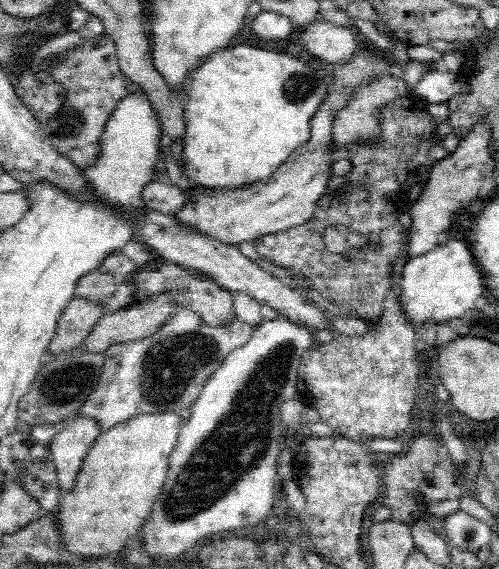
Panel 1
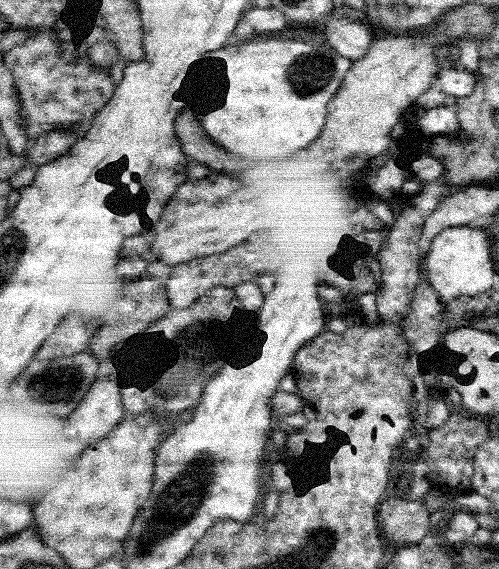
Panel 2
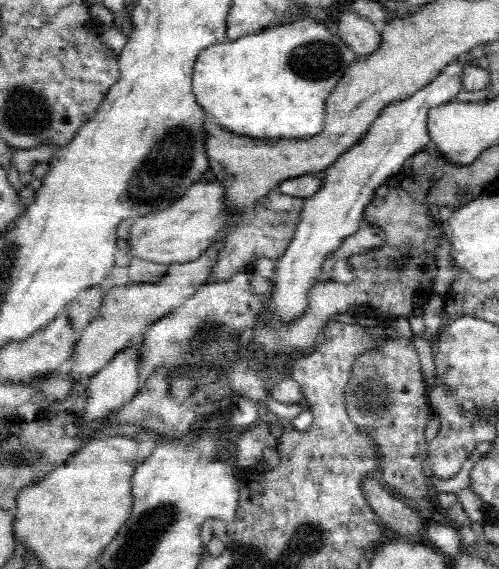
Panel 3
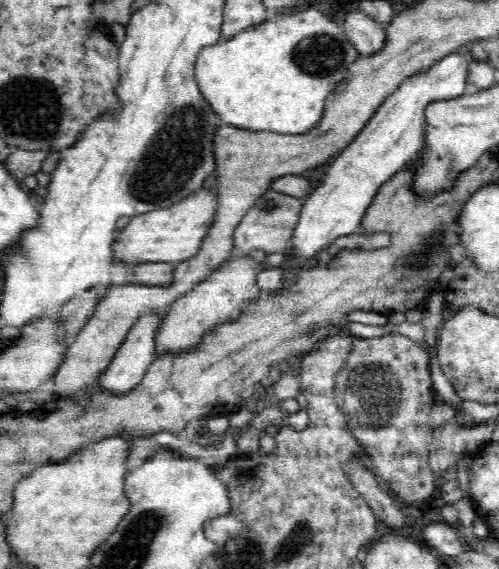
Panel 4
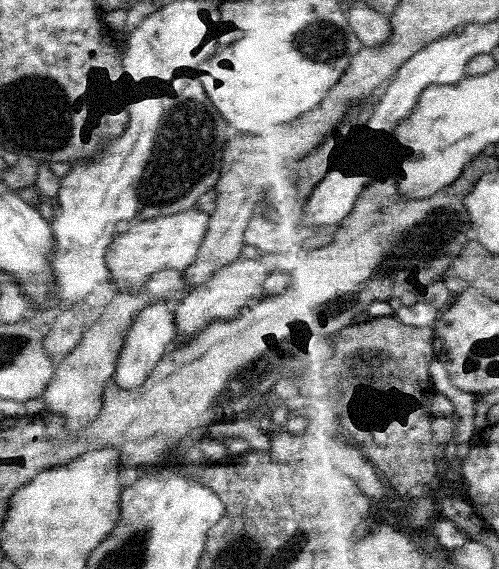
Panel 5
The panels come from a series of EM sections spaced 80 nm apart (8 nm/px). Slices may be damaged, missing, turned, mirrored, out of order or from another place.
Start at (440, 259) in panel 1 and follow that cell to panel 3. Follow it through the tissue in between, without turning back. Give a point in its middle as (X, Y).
(485, 236)

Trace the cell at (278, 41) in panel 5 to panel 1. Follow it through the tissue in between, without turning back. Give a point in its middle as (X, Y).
(247, 111)

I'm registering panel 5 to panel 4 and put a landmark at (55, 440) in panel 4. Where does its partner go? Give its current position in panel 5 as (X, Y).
(56, 448)

